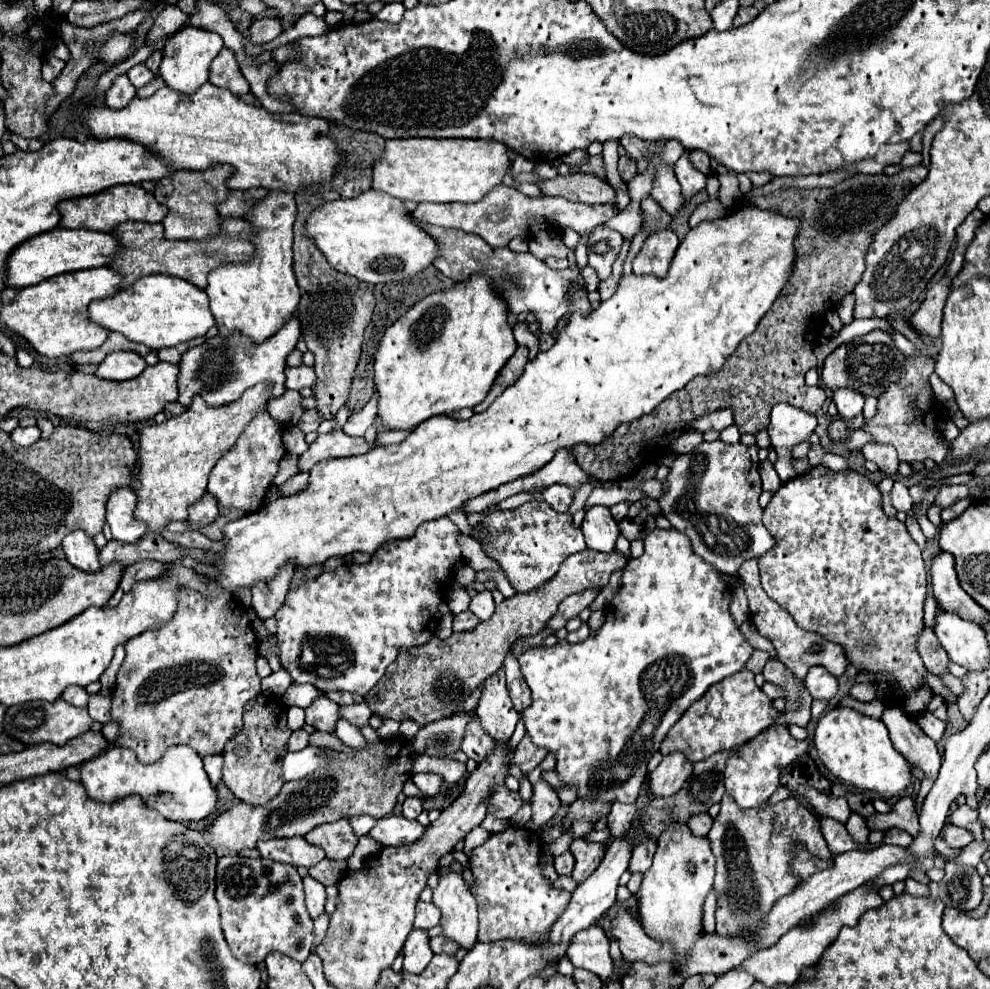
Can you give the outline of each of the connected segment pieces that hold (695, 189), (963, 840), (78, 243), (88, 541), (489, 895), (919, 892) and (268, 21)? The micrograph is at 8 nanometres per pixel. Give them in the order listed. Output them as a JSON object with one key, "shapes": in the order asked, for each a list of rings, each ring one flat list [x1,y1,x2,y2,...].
{"shapes":[[[684,150,684,154,674,164,674,174,682,186,682,194,686,200,692,198,694,194,698,194,706,186,706,176,692,166,688,154,690,154,690,150]],[[946,824,944,830,942,830,942,840,944,840,950,848,964,848,964,846,968,846,968,844,974,840,974,836,972,836,968,830,964,830,964,828]],[[54,228,50,232,38,234,26,242,22,242,6,262,6,276,4,284,6,288,26,288,32,284,38,284,46,278,52,278,62,272,74,272,84,268,98,268,108,266,112,256,116,254,116,238,106,232,94,232,94,230,66,230,66,228]],[[74,530,62,540,62,550,66,554,66,560,84,570,84,572,96,572,100,570,98,564,98,548,94,546,92,538,84,530]],[[508,826,498,834,490,834,490,838,472,852,470,868,476,878,472,894,480,912,480,942,496,942,504,938,542,940,544,934,548,934,548,926,566,910,570,892,554,888,542,878,538,850,542,854,542,840,536,832]],[[908,878,908,882,906,882,906,894,910,894,910,896,930,896,930,890,928,890,928,886,918,884,916,880]],[[262,16,256,18,250,26,250,40,252,44,266,44,274,40,282,32,282,20,278,16]]]}

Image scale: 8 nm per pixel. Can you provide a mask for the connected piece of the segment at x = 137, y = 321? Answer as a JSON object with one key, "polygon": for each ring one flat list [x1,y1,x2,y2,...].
{"polygon":[[164,274,142,276,126,290,90,302,88,318,96,326,102,326,110,332,120,332,128,340,140,342,152,350,170,348,196,336,204,336,214,326,206,292,182,278]]}

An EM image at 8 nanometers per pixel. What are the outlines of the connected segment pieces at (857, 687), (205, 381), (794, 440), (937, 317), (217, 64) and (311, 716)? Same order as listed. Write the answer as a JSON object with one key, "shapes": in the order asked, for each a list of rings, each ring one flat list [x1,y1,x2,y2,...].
{"shapes":[[[862,682,862,684,854,684,850,688,850,696,854,700,860,700,860,702,872,702,876,698,876,692,874,692,874,684,872,682]],[[290,316,284,326,270,336,266,342,252,342,252,338,234,332,228,338,216,336,210,338,206,344,188,348,182,354,180,360,180,376,178,376,178,388,180,388,180,398,178,402,182,406,190,406,192,398,198,394,206,400,208,406,226,406,242,396,242,392,250,386,256,386,258,382,270,382,270,394,274,398,282,396,286,390,286,378,284,378,284,368,286,368,286,356,296,348,300,340,300,320,296,316]],[[776,404,770,414,768,434,772,440,772,448,778,454,778,462,774,464,782,482,792,480,796,474,790,466,792,454,790,448,804,442,816,428,816,416,808,414,800,408,788,404]],[[944,276,942,280,938,280,926,294,924,302,920,304,920,308,910,316,910,324,914,330,922,332,922,334,930,334,932,338,940,336,940,322,942,322,942,308,946,304,950,286,952,286,950,276]],[[222,48,222,52,214,58,210,66,210,82,214,86,230,90,236,96,244,96,250,92,250,84,242,76,236,58,228,48]],[[320,694,306,708,306,724,314,726,316,730,334,732,338,720,340,720,340,706,336,702,332,702,326,694]]]}

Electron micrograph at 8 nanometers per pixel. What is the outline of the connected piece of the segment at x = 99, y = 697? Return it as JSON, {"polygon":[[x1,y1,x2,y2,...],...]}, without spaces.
{"polygon":[[90,694,88,696,88,712,96,722,106,724,110,720,110,708,112,708,112,698,104,694]]}

